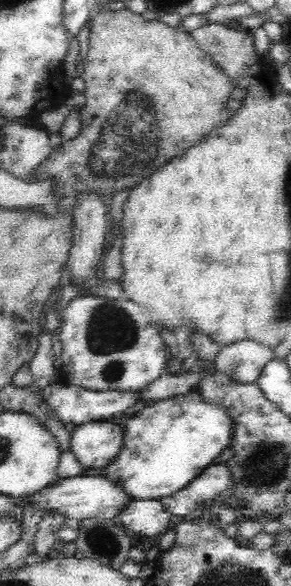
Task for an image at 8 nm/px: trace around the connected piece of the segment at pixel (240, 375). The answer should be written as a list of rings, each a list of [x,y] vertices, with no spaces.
[[[245,339],[221,347],[214,359],[214,366],[216,371],[240,383],[251,384],[256,383],[258,374],[270,360],[273,360],[270,346]]]

